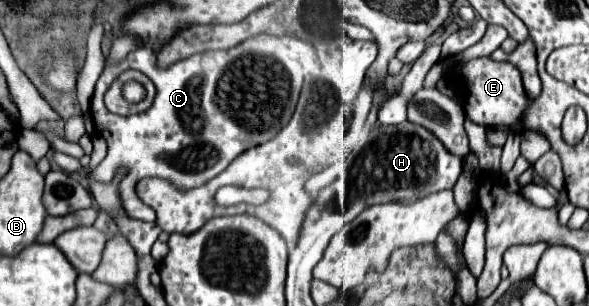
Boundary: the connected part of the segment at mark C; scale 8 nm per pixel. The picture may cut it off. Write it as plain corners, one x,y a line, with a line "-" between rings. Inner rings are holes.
257,36
235,48
229,48
223,52
209,50
203,54
195,54
195,56
179,60
167,68
161,68
157,64
157,56
149,48
133,50
121,62
107,64
95,84
93,98
91,98
91,118
95,124
97,136
101,136
107,142
107,156
91,172
91,180
111,182
115,176
115,168
127,166
129,174
119,182
119,196
121,196
123,210
127,212
127,216
131,216
135,220
155,222
155,211
149,206
145,206
137,198
135,184
141,178
157,176
157,178
177,182
181,188
195,188
195,186
205,184
219,172
223,172
231,164
231,160
235,160
247,148
259,146
259,144
275,138
289,124
289,120
295,112
297,100
299,100
299,92
303,86
303,68
301,68
299,56
301,56
303,46
305,44
295,36
281,36
281,38
-
129,68
141,70
143,74
147,74
157,88
157,96
155,96
153,106
143,114
117,116
105,108
105,90
108,90
113,80
123,70
129,70

